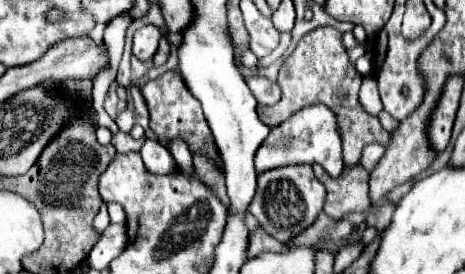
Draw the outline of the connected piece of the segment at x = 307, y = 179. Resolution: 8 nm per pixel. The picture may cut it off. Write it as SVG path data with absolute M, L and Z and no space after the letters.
M287 165L281 169L269 169L269 173L257 175L257 193L249 205L249 213L259 225L277 241L289 243L315 223L325 203L325 185L313 175L309 165Z

